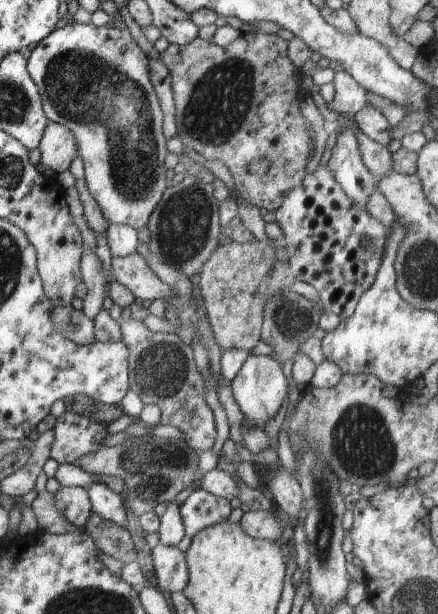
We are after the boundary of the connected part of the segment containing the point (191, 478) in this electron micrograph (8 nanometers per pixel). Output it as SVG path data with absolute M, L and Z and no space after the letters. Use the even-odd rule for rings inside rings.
M143 435L125 440L122 444L113 447L102 447L97 453L84 455L78 464L82 470L94 475L107 474L120 476L124 480L124 506L129 506L136 515L152 511L161 502L174 501L176 495L185 488L201 488L201 475L198 470L198 452L183 440L163 439L156 435Z

